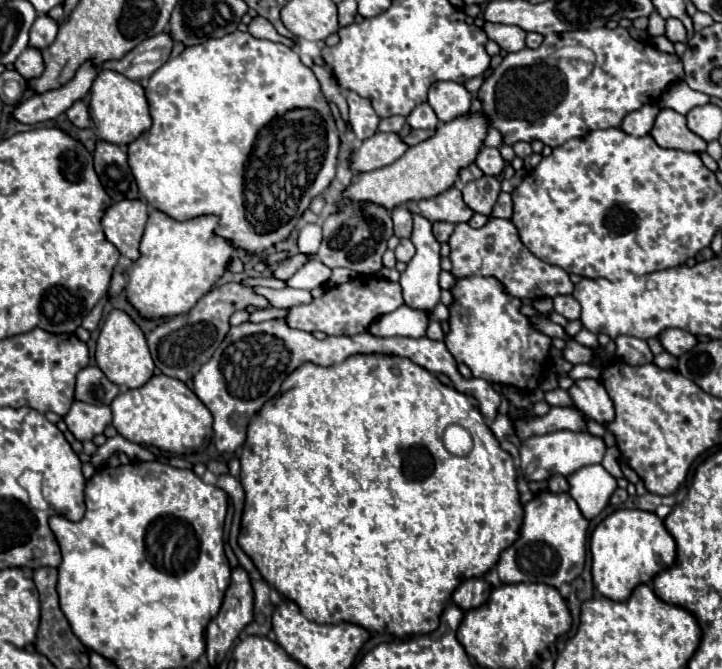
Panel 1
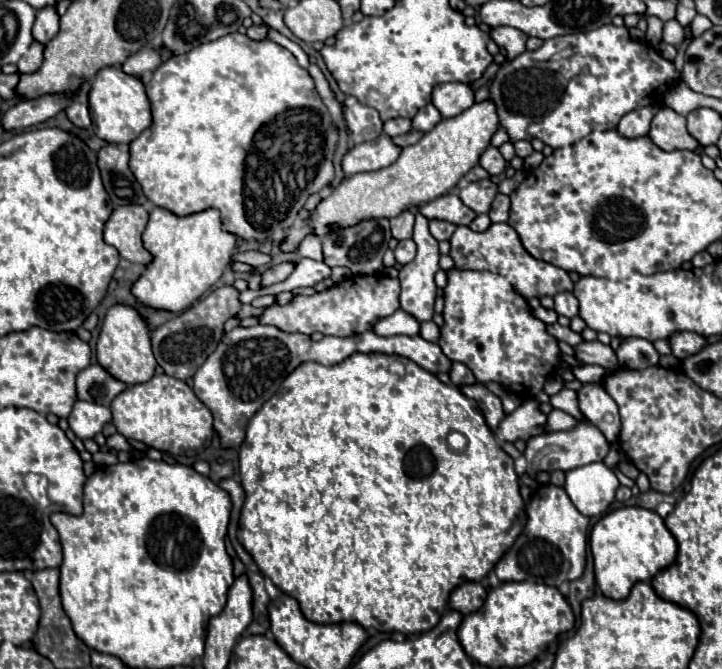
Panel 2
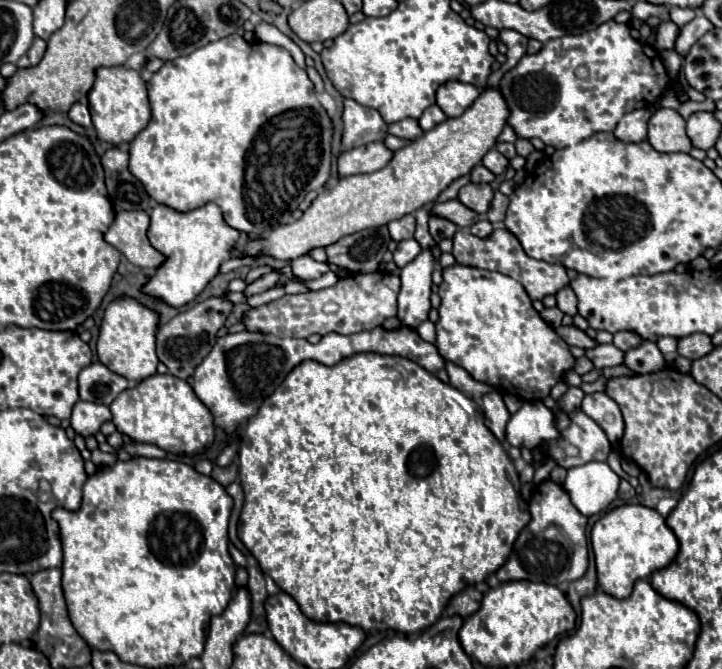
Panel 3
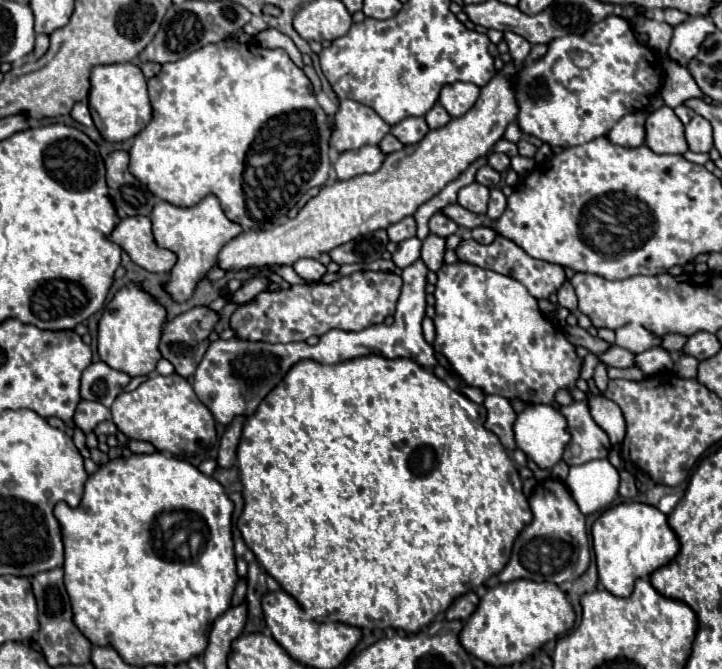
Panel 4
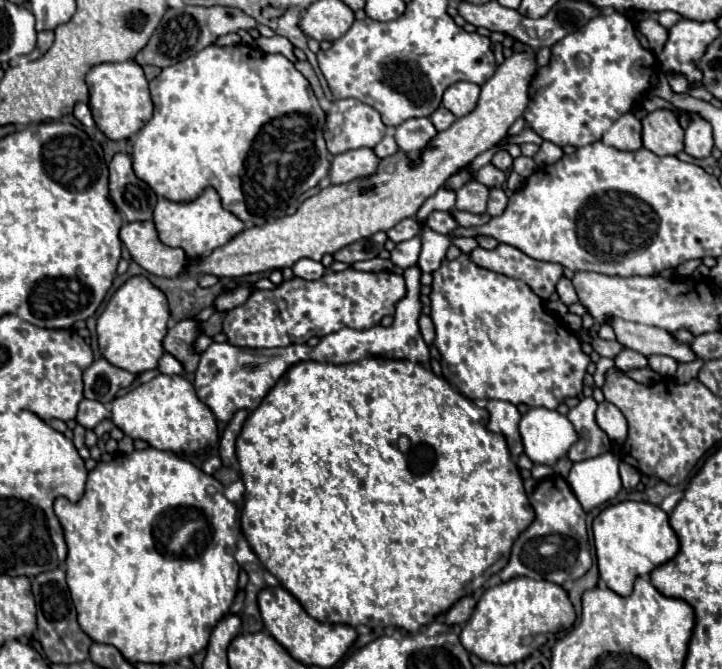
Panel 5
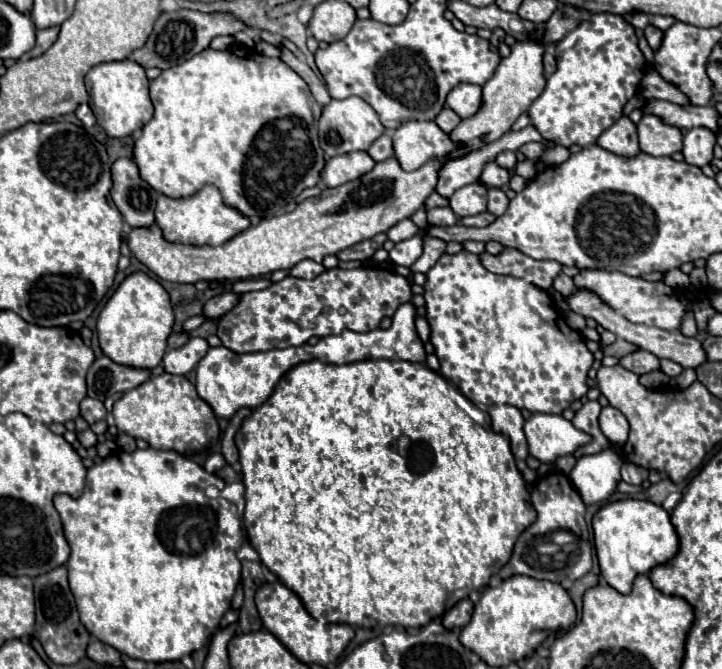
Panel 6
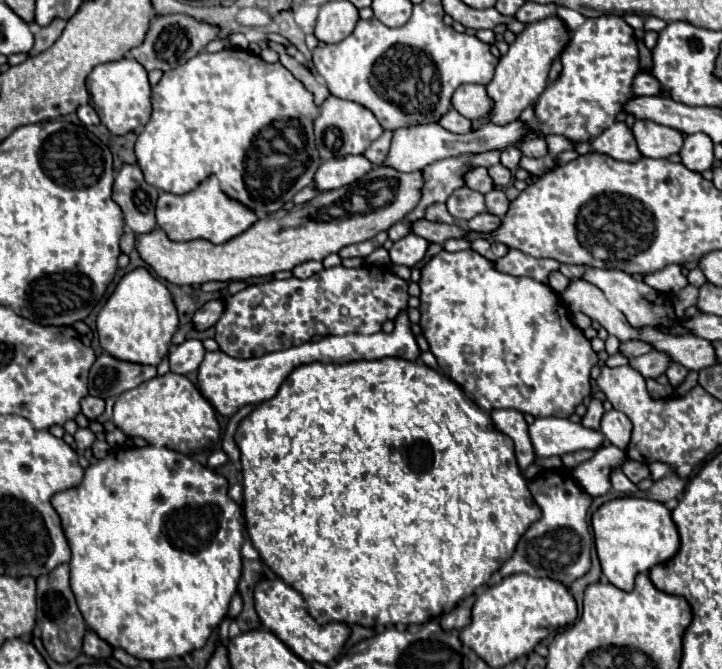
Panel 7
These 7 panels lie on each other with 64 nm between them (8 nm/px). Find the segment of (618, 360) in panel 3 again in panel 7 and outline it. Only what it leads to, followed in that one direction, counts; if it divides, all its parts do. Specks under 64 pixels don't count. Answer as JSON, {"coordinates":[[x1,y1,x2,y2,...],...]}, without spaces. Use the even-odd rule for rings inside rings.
{"coordinates":[[656,350,630,360,630,366,636,368,644,378,662,376,668,370,668,364,674,364,674,360,668,360,668,356,664,356,664,352,656,352]]}

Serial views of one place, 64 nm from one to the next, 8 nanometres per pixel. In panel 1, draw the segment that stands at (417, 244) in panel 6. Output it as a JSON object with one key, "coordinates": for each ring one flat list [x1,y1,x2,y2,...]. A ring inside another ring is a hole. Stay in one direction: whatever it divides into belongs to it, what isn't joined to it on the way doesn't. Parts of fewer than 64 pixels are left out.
{"coordinates":[[400,240,398,248,394,252,396,252,396,260,398,262,410,262,416,250,414,250,414,244,410,240]]}

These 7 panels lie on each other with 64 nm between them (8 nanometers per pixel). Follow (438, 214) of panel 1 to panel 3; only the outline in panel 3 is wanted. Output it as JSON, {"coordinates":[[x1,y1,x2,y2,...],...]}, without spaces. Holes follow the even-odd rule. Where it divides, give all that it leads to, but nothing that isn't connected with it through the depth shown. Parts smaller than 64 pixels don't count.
{"coordinates":[[448,200,442,204,436,202,432,208,432,214,446,218,460,228,470,228,472,224,476,224,480,220,480,216,476,212,472,212,470,208,466,208,464,204,460,204,460,200]]}

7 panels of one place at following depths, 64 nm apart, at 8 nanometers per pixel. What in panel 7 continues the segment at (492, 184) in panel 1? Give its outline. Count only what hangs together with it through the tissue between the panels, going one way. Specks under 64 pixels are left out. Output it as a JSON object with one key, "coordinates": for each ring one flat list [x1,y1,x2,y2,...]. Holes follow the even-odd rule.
{"coordinates":[[466,186,452,192,452,196,446,200,446,208,456,220,472,220,486,210,484,196]]}

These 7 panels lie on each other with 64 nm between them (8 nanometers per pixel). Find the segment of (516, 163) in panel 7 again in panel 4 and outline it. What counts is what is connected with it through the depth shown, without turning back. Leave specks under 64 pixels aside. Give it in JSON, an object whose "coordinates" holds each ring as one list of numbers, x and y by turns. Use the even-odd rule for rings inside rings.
{"coordinates":[[490,154,488,156,488,166,498,170,500,174,504,174,510,168,510,158,506,154]]}

